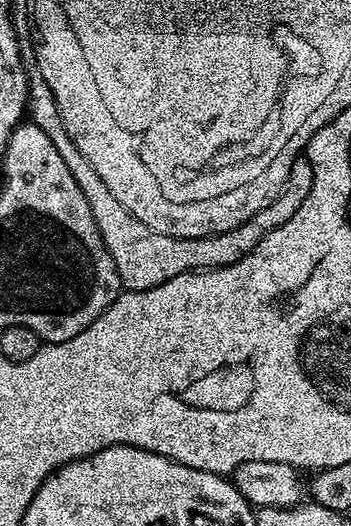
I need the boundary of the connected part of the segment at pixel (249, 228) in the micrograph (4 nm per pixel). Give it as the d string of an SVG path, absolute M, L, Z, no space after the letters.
M35 69L28 71L28 109L27 118L54 144L54 149L62 156L66 169L74 177L78 189L82 189L82 197L86 197L86 205L90 205L90 213L94 216L94 225L98 225L98 233L102 233L102 241L118 269L120 286L126 291L145 291L162 285L162 281L170 281L170 277L178 277L187 271L207 271L229 267L250 252L263 241L265 235L273 227L286 225L294 213L298 213L302 201L310 197L310 189L316 182L316 169L306 157L297 157L290 165L288 182L283 191L266 209L260 209L250 221L246 221L238 229L230 229L230 233L211 235L210 237L198 237L197 239L179 239L178 237L166 237L162 233L154 233L130 209L122 209L118 197L106 189L106 181L98 177L94 165L78 153L78 145L70 141L70 133L66 133L66 125L62 125L62 113L58 113L58 101L54 101L54 93L50 93L50 85L36 72Z

